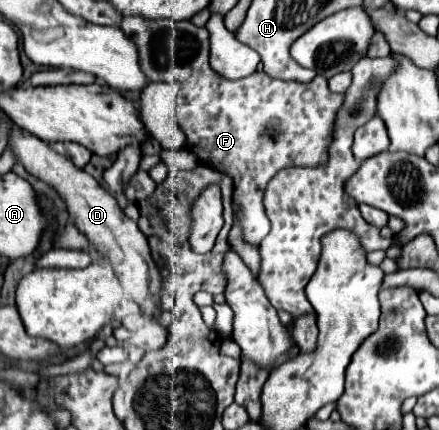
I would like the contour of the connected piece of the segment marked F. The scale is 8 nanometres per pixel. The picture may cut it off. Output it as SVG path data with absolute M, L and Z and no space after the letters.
M123 19L121 29L129 39L133 39L133 43L137 43L141 67L151 81L181 83L181 91L175 101L175 121L187 137L187 147L199 157L203 165L227 173L233 179L233 201L237 201L241 207L239 223L243 227L243 239L251 245L259 245L271 227L263 205L267 183L285 167L319 167L329 159L329 145L337 127L337 113L343 107L345 97L333 93L327 85L327 79L321 75L317 75L317 79L311 83L277 81L265 73L253 73L237 81L223 79L209 67L207 29L195 27L191 21L173 23L169 19L161 19L149 23L145 19Z

